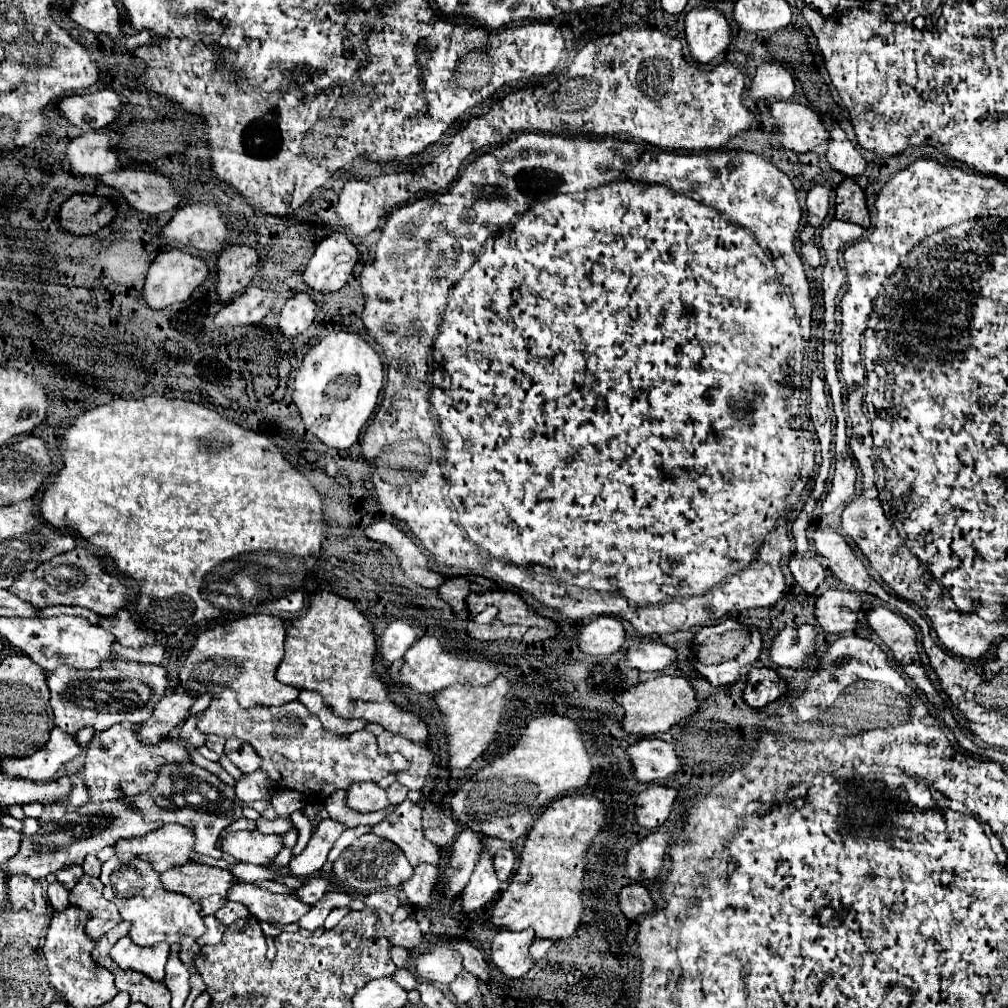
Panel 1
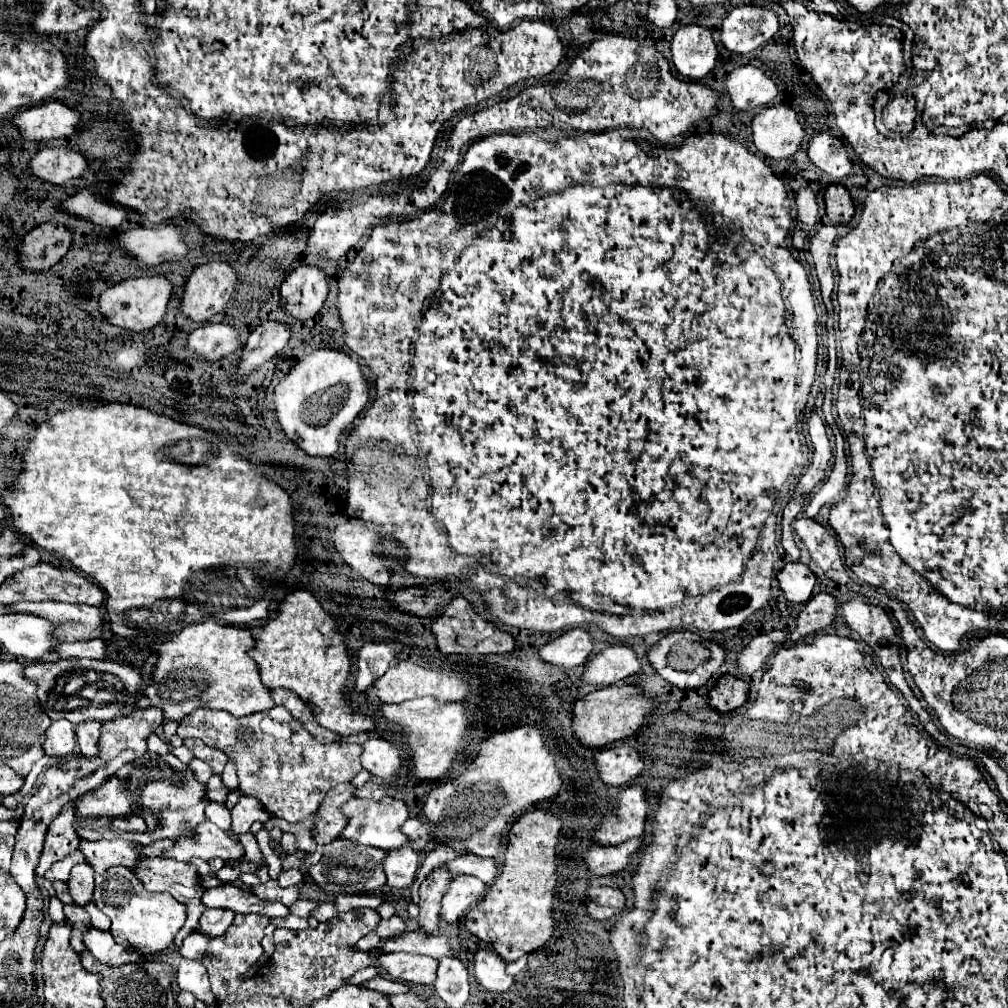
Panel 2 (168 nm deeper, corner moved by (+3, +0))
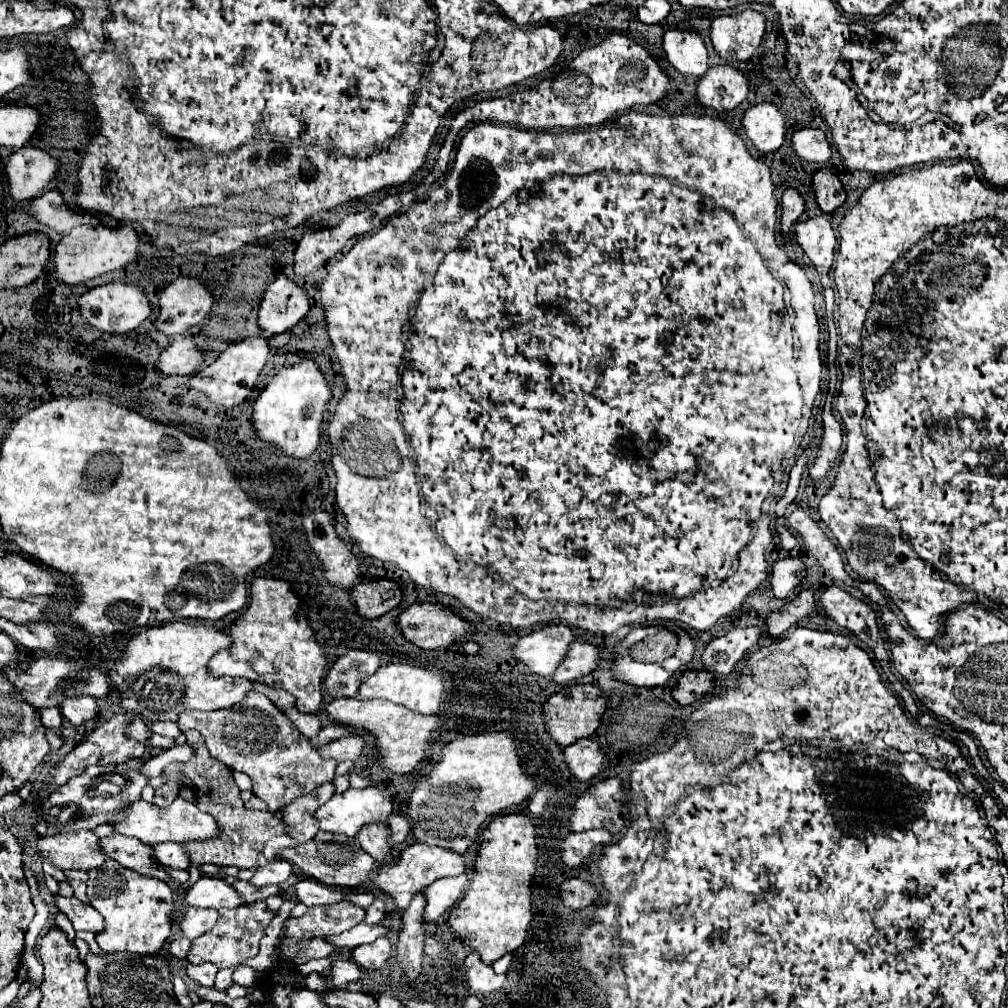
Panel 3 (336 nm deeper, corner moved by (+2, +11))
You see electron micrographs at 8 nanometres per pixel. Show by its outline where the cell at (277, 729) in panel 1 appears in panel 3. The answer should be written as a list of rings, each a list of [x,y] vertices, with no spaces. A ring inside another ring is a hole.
[[[251,692],[245,702],[223,710],[183,710],[177,724],[181,732],[191,728],[199,730],[213,758],[221,760],[231,770],[245,772],[253,782],[253,794],[267,804],[269,812],[279,812],[293,798],[309,794],[315,786],[333,780],[339,764],[333,758],[323,758],[319,750],[321,744],[313,744],[303,736],[293,722],[259,692]]]

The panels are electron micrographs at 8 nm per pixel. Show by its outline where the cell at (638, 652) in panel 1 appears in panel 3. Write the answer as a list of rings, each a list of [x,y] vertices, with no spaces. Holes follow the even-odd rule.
[[[577,640],[569,648],[565,662],[561,662],[561,666],[555,670],[555,674],[551,678],[561,686],[571,684],[571,682],[591,674],[593,670],[597,670],[601,660],[605,660],[601,646],[593,646],[593,644]]]

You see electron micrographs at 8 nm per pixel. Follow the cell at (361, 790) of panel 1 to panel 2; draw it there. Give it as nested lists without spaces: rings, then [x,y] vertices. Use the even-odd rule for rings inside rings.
[[[340,783],[324,795],[324,801],[320,803],[320,809],[316,811],[316,815],[322,819],[322,823],[316,823],[312,829],[312,837],[316,839],[318,845],[326,845],[340,835],[340,831],[346,825],[346,821],[344,821],[346,817],[342,815],[340,807],[350,797],[354,797],[354,791],[356,791],[356,787],[352,787],[350,783]]]

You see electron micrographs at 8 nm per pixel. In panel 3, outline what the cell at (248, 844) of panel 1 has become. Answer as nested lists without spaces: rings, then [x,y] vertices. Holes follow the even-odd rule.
[[[175,798],[173,804],[167,808],[159,808],[145,800],[133,802],[129,806],[129,810],[125,812],[123,820],[111,822],[111,826],[115,826],[117,832],[121,832],[125,836],[135,836],[143,844],[149,844],[149,846],[163,844],[163,842],[177,842],[177,844],[195,842],[195,840],[203,842],[203,840],[213,840],[213,838],[221,836],[221,826],[215,822],[215,818],[207,812],[201,812],[195,804],[191,804],[183,798]]]

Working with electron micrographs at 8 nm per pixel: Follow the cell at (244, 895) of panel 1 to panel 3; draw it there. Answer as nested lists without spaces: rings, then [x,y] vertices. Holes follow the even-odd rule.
[[[203,876],[199,878],[185,896],[187,904],[201,906],[201,908],[237,908],[243,906],[245,900],[239,896],[239,892],[227,884],[223,878],[211,878]]]

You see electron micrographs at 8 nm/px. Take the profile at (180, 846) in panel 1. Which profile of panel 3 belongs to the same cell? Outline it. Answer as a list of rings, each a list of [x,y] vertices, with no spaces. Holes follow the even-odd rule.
[[[61,830],[55,836],[37,840],[37,850],[43,858],[49,858],[61,870],[99,868],[105,862],[99,836],[91,830]]]

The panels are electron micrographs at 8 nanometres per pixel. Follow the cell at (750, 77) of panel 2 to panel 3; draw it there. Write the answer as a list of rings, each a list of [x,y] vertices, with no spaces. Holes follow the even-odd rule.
[[[713,66],[697,84],[697,100],[707,106],[721,110],[733,110],[749,94],[749,78],[735,66]]]

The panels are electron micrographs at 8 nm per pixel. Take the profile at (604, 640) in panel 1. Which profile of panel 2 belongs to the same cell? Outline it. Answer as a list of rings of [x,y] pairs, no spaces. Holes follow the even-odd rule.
[[[570,629],[560,637],[552,639],[550,643],[546,643],[538,651],[538,655],[548,665],[572,669],[572,667],[584,665],[592,647],[594,645],[590,641],[590,635],[584,629]]]

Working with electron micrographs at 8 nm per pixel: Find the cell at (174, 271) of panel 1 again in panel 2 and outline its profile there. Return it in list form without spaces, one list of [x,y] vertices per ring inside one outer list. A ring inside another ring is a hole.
[[[164,275],[126,279],[126,281],[116,283],[110,289],[100,293],[98,311],[100,311],[100,315],[106,317],[106,321],[110,325],[116,325],[116,327],[130,329],[130,331],[138,333],[138,331],[152,329],[162,321],[170,295],[172,295],[172,285]]]

